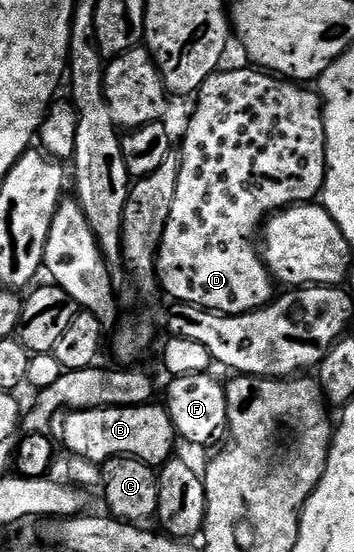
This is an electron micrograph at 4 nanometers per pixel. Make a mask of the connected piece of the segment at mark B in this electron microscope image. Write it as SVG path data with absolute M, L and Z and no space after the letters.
M163 405L138 407L101 406L99 410L74 410L65 413L64 446L76 458L103 464L111 458L136 458L159 468L173 457L178 435Z

